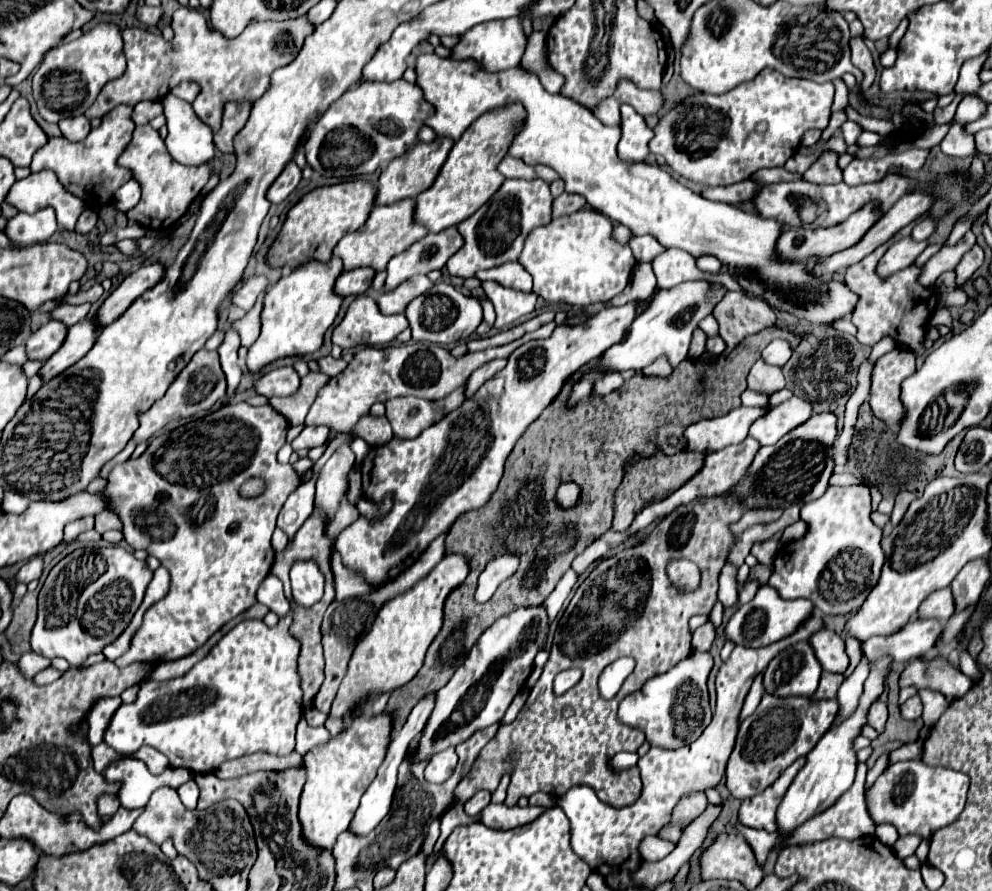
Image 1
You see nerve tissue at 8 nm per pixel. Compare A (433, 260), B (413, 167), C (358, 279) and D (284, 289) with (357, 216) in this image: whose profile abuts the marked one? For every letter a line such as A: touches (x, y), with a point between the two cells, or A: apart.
A: apart
B: touches (374, 196)
C: apart
D: touches (308, 262)

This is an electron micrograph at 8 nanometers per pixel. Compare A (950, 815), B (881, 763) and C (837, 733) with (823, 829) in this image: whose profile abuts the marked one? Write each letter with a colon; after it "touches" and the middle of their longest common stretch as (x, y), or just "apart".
A: touches (867, 808)
B: touches (866, 777)
C: touches (829, 807)

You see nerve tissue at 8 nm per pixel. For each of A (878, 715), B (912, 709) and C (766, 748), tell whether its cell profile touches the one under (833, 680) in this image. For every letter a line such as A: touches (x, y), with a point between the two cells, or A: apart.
A: apart
B: apart
C: touches (821, 699)

